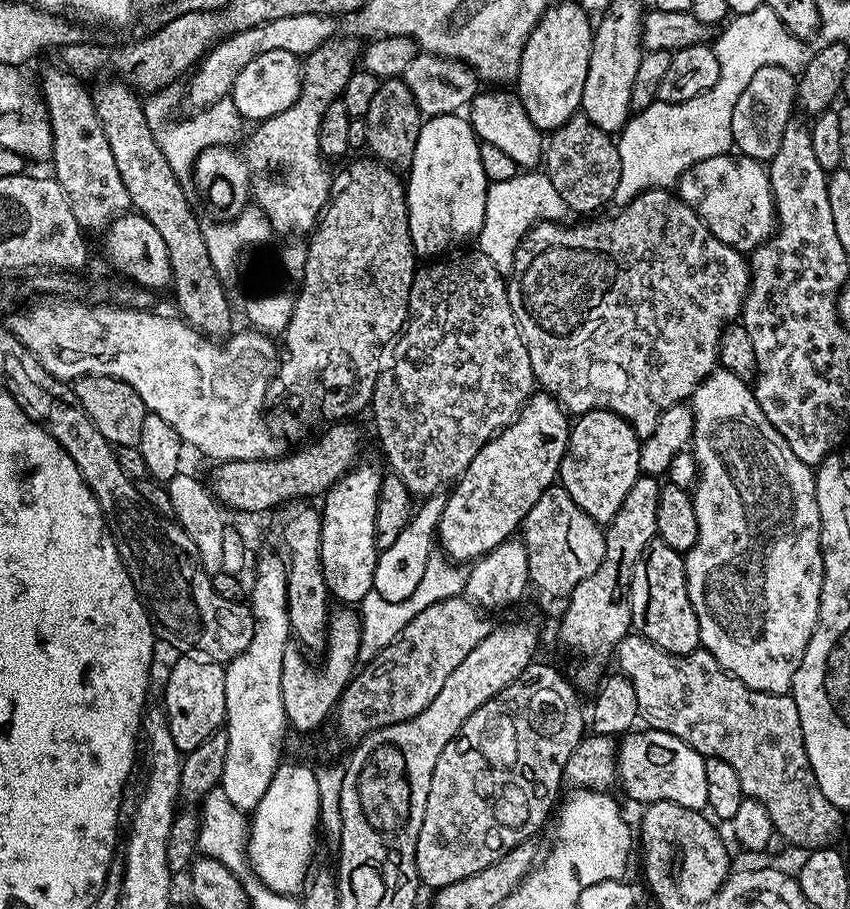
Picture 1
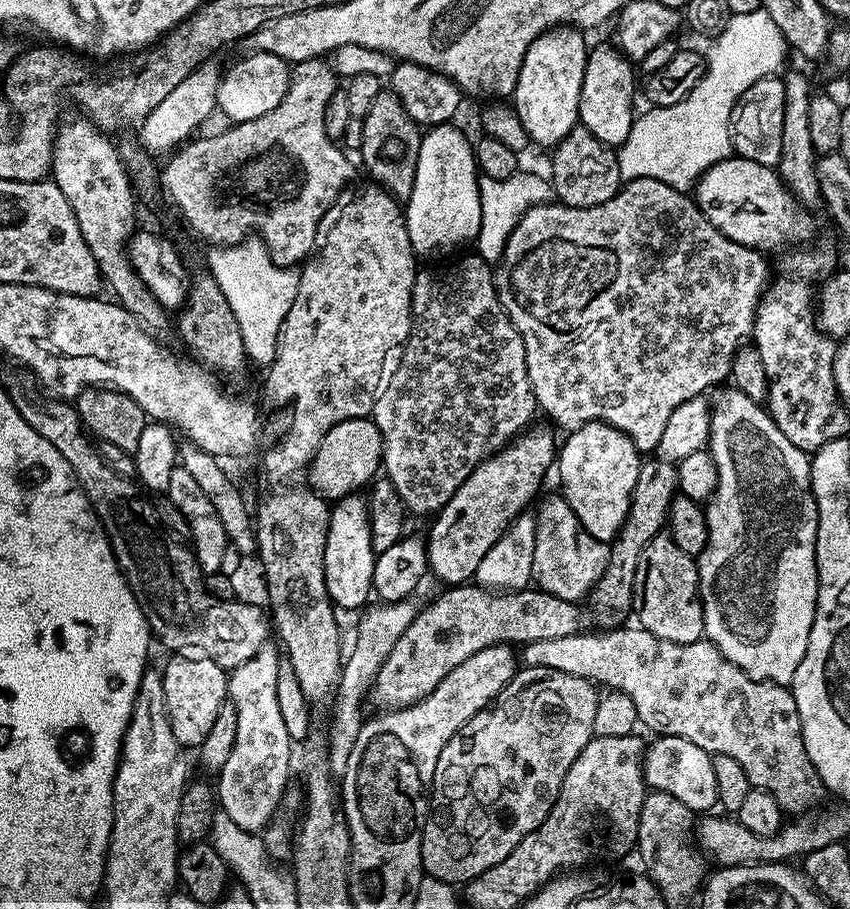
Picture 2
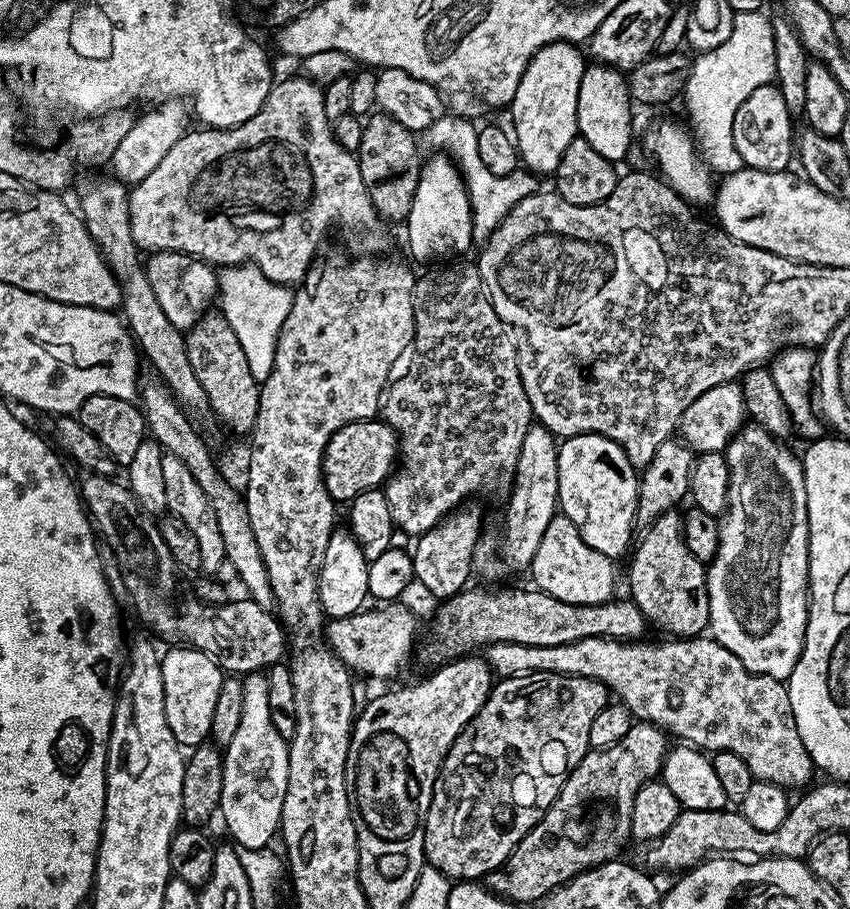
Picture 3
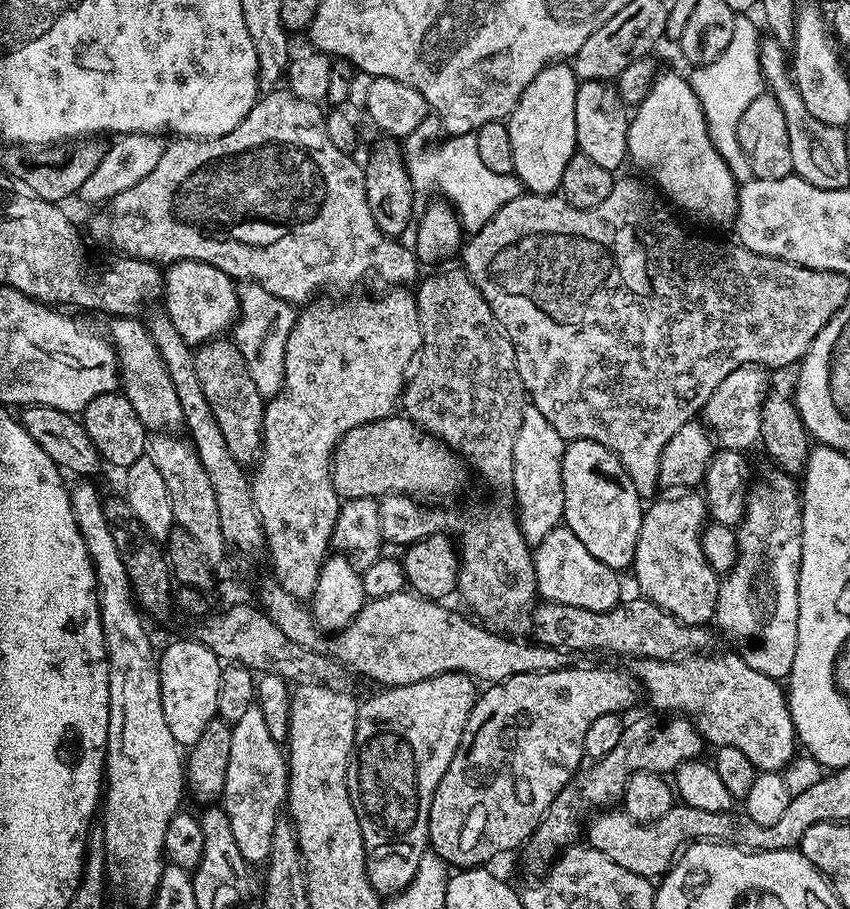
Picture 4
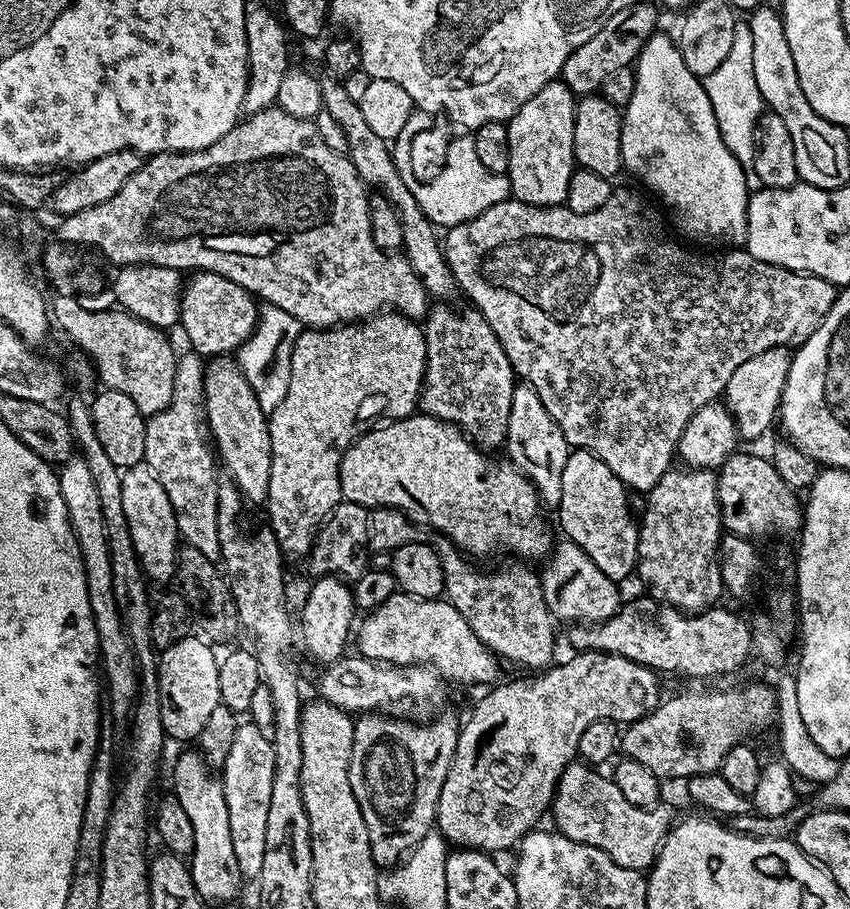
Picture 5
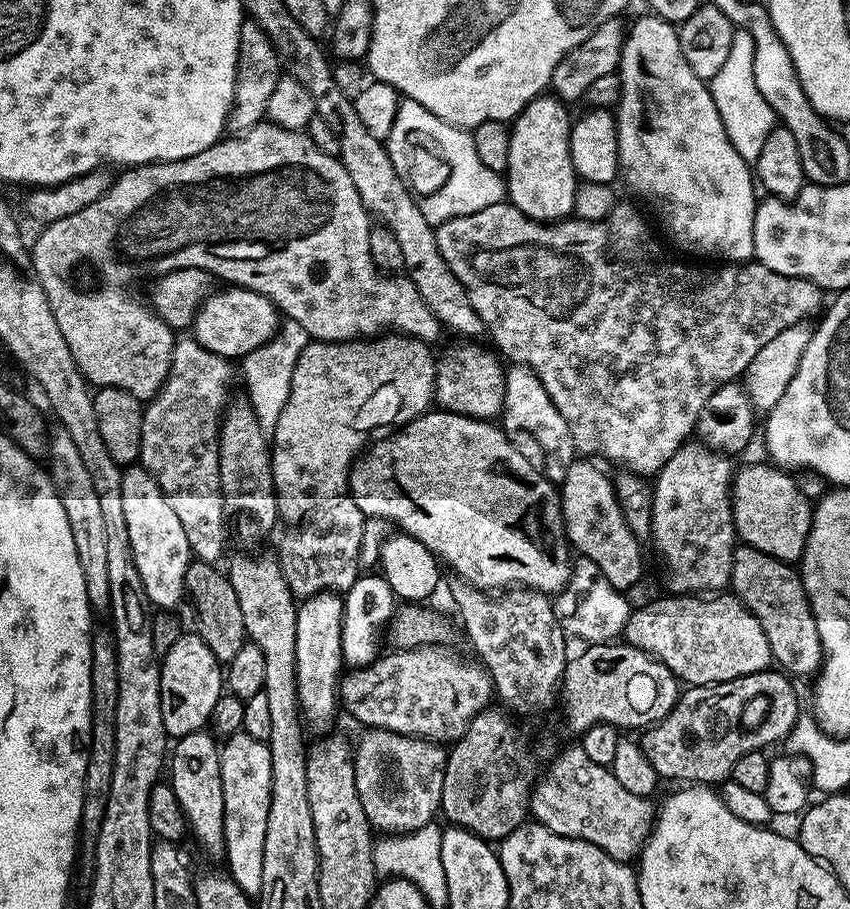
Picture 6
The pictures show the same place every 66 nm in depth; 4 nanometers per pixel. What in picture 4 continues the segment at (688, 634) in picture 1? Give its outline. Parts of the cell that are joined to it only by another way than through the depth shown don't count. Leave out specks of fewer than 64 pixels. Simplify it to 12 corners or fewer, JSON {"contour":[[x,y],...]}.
{"contour":[[696,490],[645,507],[639,595],[684,624],[716,619],[721,577],[702,554]]}

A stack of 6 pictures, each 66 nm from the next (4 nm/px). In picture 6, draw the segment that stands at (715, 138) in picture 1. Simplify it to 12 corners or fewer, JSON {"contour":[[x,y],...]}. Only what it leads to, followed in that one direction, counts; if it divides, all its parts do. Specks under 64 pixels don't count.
{"contour":[[737,30],[710,81],[726,134],[748,165],[777,127],[754,86],[754,40]]}

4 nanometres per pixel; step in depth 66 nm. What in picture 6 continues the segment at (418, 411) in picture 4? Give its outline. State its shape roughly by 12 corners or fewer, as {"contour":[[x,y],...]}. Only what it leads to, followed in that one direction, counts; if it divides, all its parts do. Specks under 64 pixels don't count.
{"contour":[[456,342],[436,361],[435,403],[492,420],[505,365],[491,347]]}

